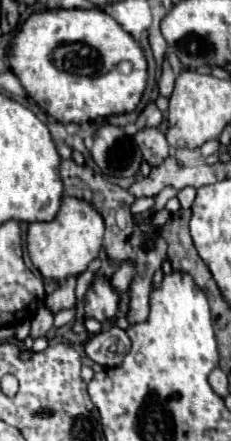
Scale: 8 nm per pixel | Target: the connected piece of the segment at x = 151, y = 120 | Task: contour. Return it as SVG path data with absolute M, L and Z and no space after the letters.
M148 103L146 109L138 115L136 127L138 127L138 129L144 129L144 127L158 127L160 121L162 121L162 113L160 113L160 109L158 109L154 103Z

